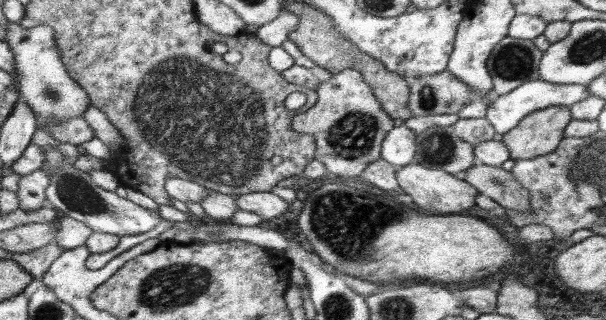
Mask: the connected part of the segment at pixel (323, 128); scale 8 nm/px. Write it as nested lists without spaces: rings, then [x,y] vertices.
[[[346,68],[332,73],[328,81],[318,85],[316,91],[317,101],[314,106],[292,118],[292,129],[313,136],[316,144],[315,158],[320,160],[327,170],[338,176],[360,176],[366,170],[366,165],[380,159],[382,141],[394,127],[392,117],[384,112],[376,95],[372,93],[372,87],[362,78],[359,70]]]

